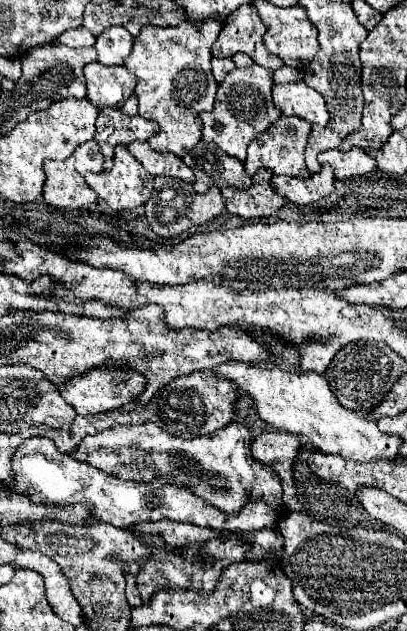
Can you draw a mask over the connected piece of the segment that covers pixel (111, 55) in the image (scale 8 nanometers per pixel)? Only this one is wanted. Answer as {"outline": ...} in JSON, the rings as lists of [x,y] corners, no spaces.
{"outline":[[[111,26],[101,36],[97,36],[95,48],[99,52],[97,60],[101,64],[121,66],[121,64],[125,64],[125,58],[129,56],[129,52],[133,48],[133,36],[121,26]]]}

